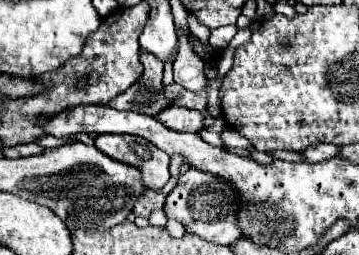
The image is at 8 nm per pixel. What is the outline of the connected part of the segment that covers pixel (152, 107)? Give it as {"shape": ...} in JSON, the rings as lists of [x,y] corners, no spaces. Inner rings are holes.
{"shape":[[[140,52],[140,62],[144,64],[142,78],[128,88],[128,92],[116,96],[116,100],[110,100],[108,106],[116,110],[132,110],[146,116],[158,116],[164,108],[172,104],[164,96],[164,84],[162,84],[162,60],[156,60],[156,56],[148,52]]]}

